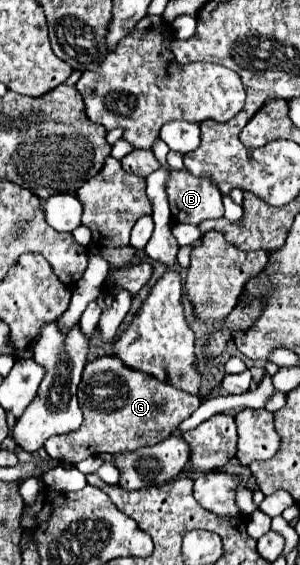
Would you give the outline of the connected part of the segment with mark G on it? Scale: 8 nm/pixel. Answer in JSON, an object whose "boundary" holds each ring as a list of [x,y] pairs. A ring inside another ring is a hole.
{"boundary":[[[99,357],[89,361],[85,365],[77,397],[83,409],[81,427],[75,433],[49,437],[49,441],[43,445],[49,457],[63,459],[71,465],[77,465],[79,461],[103,451],[127,453],[157,445],[201,405],[199,397],[181,393],[173,385],[165,385],[141,371],[133,371],[117,357]]]}

